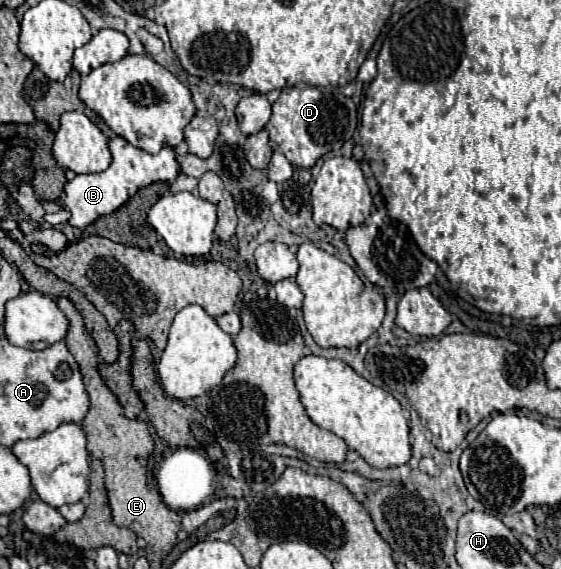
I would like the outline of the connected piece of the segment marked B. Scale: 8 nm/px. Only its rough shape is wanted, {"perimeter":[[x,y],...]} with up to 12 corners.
{"perimeter":[[110,140],[112,164],[66,184],[68,224],[84,230],[140,188],[180,174],[174,150]]}

